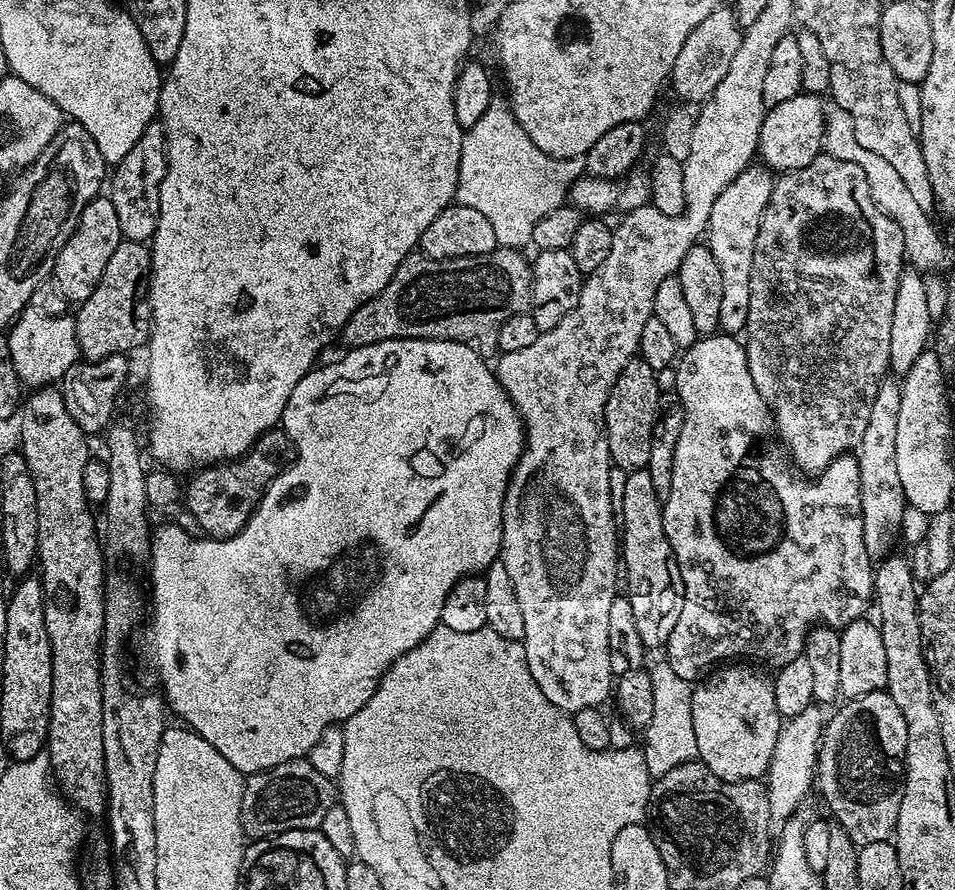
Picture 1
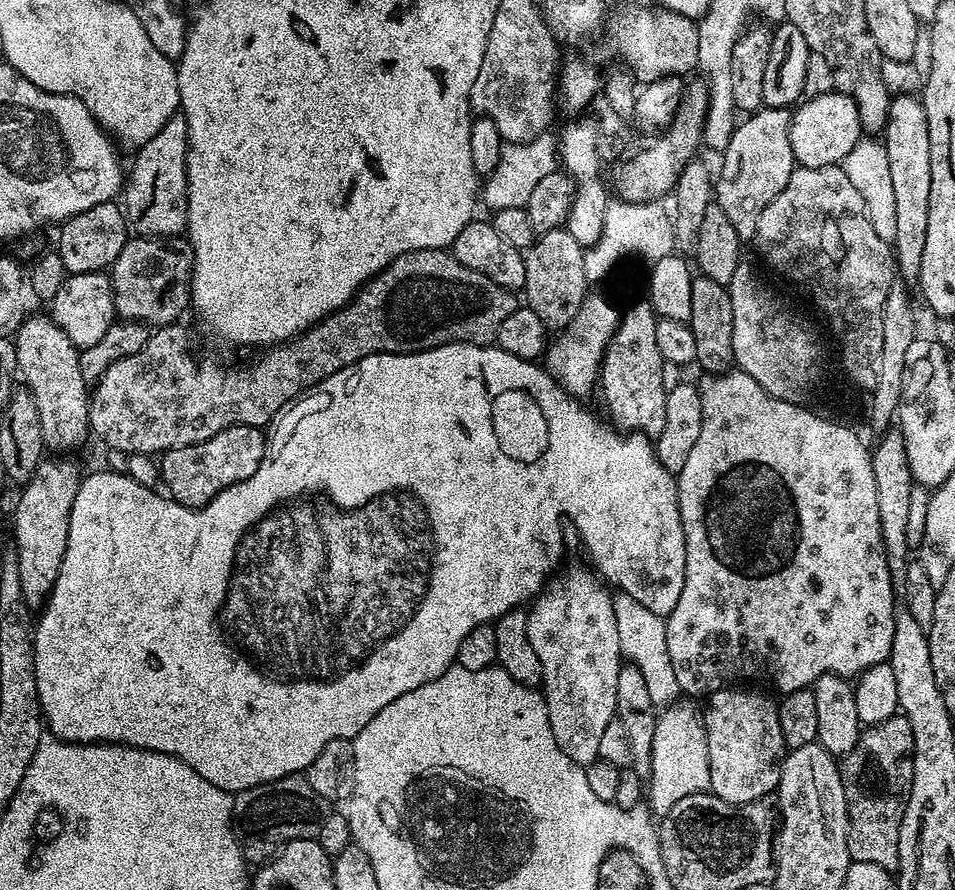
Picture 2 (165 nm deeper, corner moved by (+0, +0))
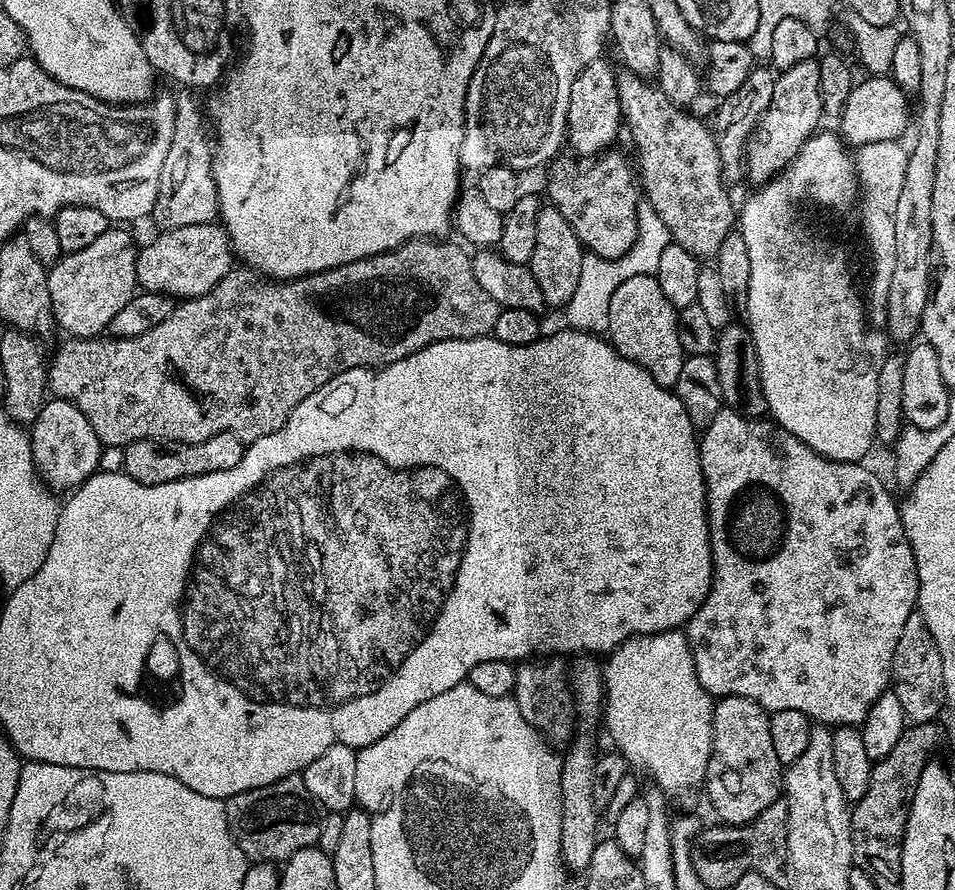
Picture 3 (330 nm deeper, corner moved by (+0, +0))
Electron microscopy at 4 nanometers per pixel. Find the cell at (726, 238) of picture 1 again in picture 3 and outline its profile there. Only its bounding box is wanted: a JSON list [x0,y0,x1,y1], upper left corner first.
[744,58,824,186]

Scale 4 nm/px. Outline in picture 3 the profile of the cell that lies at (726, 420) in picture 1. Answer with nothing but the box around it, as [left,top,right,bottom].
[686,407,918,726]

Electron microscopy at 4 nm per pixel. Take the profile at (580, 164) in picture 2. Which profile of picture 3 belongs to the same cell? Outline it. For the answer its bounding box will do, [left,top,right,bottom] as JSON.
[566,58,622,158]

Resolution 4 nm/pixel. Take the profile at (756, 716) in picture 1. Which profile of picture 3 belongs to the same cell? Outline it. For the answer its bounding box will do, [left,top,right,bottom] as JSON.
[703,696,782,824]

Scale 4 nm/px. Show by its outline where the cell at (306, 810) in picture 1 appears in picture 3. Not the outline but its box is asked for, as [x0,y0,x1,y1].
[224,775,322,862]

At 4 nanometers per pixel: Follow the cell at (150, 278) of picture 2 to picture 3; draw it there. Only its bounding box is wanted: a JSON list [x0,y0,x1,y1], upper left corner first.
[136,223,234,300]

